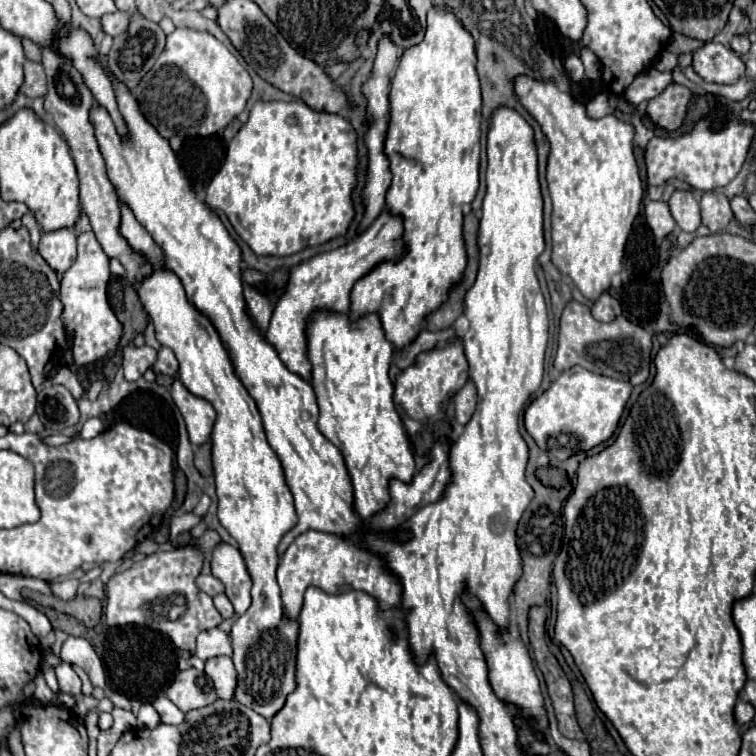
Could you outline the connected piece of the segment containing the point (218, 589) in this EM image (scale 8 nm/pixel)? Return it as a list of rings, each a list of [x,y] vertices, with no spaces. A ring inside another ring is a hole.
[[[201,574],[201,576],[197,578],[197,586],[199,586],[199,590],[203,590],[203,592],[209,594],[209,596],[217,596],[217,594],[223,592],[223,584],[221,584],[215,576],[205,576],[205,574]]]

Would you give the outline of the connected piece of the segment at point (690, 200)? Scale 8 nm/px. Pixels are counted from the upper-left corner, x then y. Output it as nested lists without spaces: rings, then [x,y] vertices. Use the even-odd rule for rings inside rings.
[[[675,190],[671,194],[669,208],[671,208],[671,214],[673,214],[673,218],[675,218],[675,222],[677,222],[677,226],[681,230],[693,232],[701,224],[699,204],[697,204],[697,200],[693,198],[691,192],[687,192],[687,190]]]

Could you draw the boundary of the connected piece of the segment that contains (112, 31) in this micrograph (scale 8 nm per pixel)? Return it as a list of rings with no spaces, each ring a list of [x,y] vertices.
[[[111,12],[111,14],[105,14],[105,16],[101,16],[101,28],[103,28],[103,32],[105,34],[109,34],[109,36],[119,36],[119,34],[123,34],[125,30],[127,30],[127,26],[129,26],[129,16],[127,16],[127,12]]]

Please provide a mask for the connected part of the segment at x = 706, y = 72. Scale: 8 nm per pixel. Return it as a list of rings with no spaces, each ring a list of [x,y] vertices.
[[[707,42],[693,52],[693,68],[703,80],[717,84],[733,84],[745,74],[741,58],[731,52],[731,48],[717,42]]]

